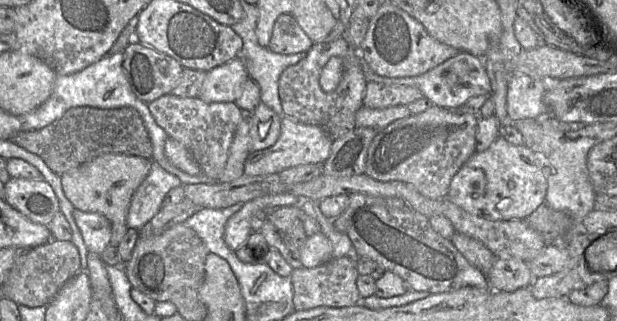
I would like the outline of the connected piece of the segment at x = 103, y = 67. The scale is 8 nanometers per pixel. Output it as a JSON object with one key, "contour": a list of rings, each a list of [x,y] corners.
{"contour":[[[118,52],[110,56],[104,56],[100,61],[86,67],[85,69],[70,75],[57,75],[53,91],[50,97],[35,110],[23,114],[22,128],[40,130],[60,119],[64,113],[74,107],[88,106],[99,109],[114,109],[121,107],[132,107],[138,111],[144,121],[152,142],[153,160],[169,173],[177,176],[183,185],[215,183],[204,173],[190,175],[178,169],[165,155],[164,147],[168,134],[156,123],[148,103],[138,99],[131,90],[125,70],[124,53]]]}

